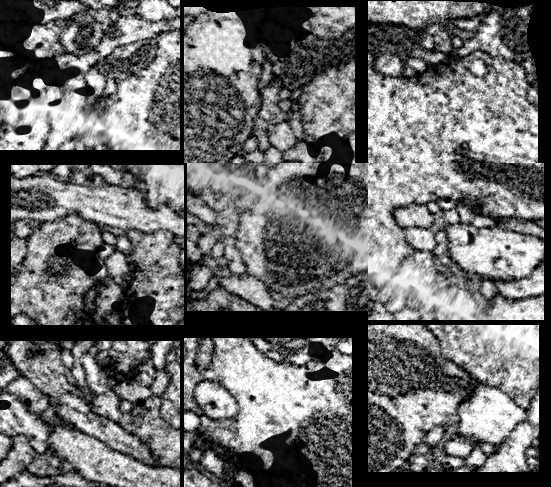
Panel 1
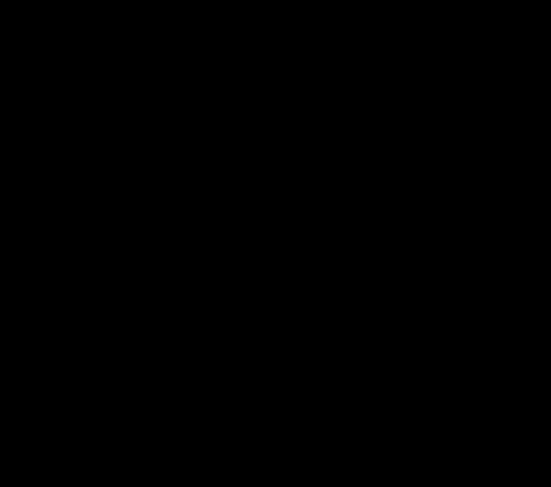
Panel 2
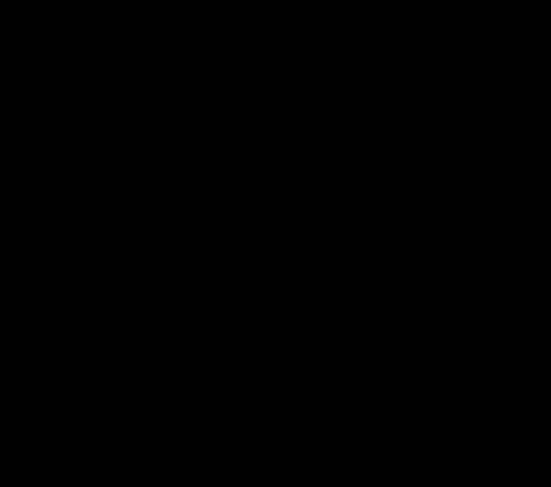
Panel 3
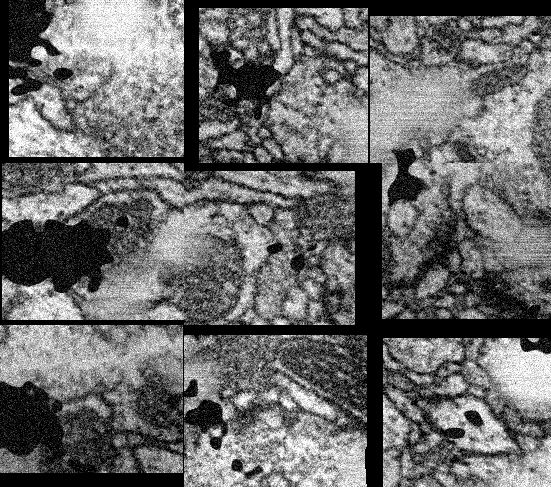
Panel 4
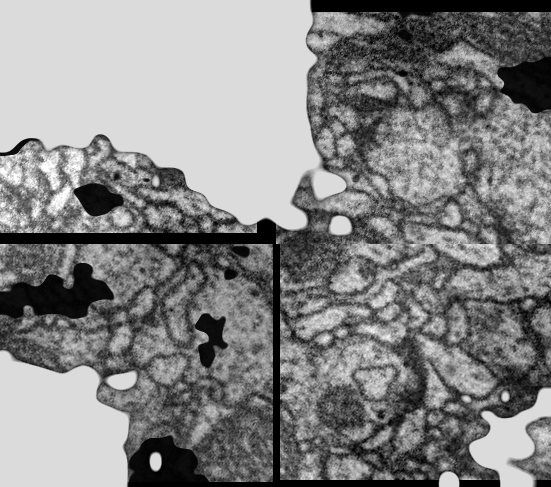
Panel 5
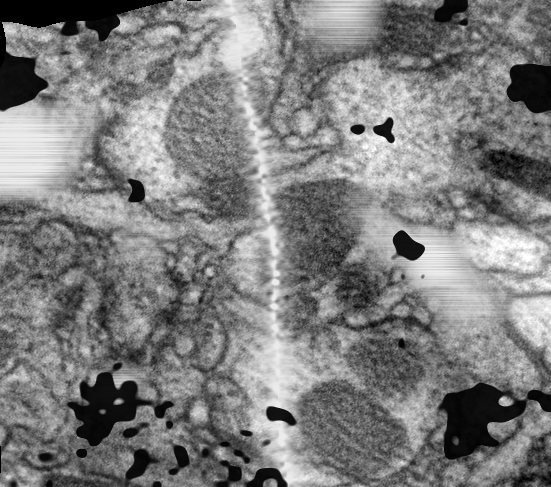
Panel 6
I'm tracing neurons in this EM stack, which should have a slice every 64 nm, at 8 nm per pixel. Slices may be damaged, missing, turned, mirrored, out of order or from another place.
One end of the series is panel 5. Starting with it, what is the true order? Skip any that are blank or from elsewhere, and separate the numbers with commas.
5, 4, 6, 1

